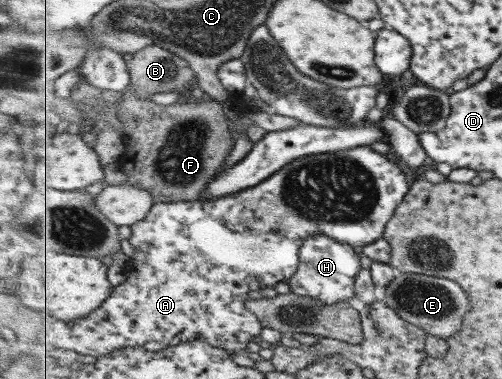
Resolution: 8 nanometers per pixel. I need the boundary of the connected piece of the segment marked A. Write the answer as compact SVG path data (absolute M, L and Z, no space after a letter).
M358 146L351 150L338 150L337 152L326 152L325 154L310 154L303 158L298 158L295 162L288 164L279 170L271 178L263 181L257 186L247 188L241 192L227 195L225 198L217 198L211 202L180 201L175 203L155 203L151 212L145 220L137 222L131 226L132 235L128 239L134 249L134 256L127 260L125 265L126 280L114 287L111 296L93 313L87 317L78 318L74 321L57 320L52 329L42 328L39 333L33 336L33 348L40 352L45 352L45 344L49 344L50 356L65 356L70 352L77 352L81 355L89 354L94 357L101 357L115 350L127 348L128 346L143 346L147 342L162 342L168 346L177 346L185 342L191 342L197 338L206 339L213 346L221 347L231 352L243 354L247 344L261 334L263 323L258 315L253 314L247 307L251 290L261 290L263 287L274 287L277 282L289 282L290 278L298 272L300 252L303 242L307 237L314 234L324 234L334 238L336 241L347 243L358 249L370 245L384 237L388 222L394 217L398 206L410 193L412 184L407 182L407 174L391 162L385 155L375 152L369 146Z

